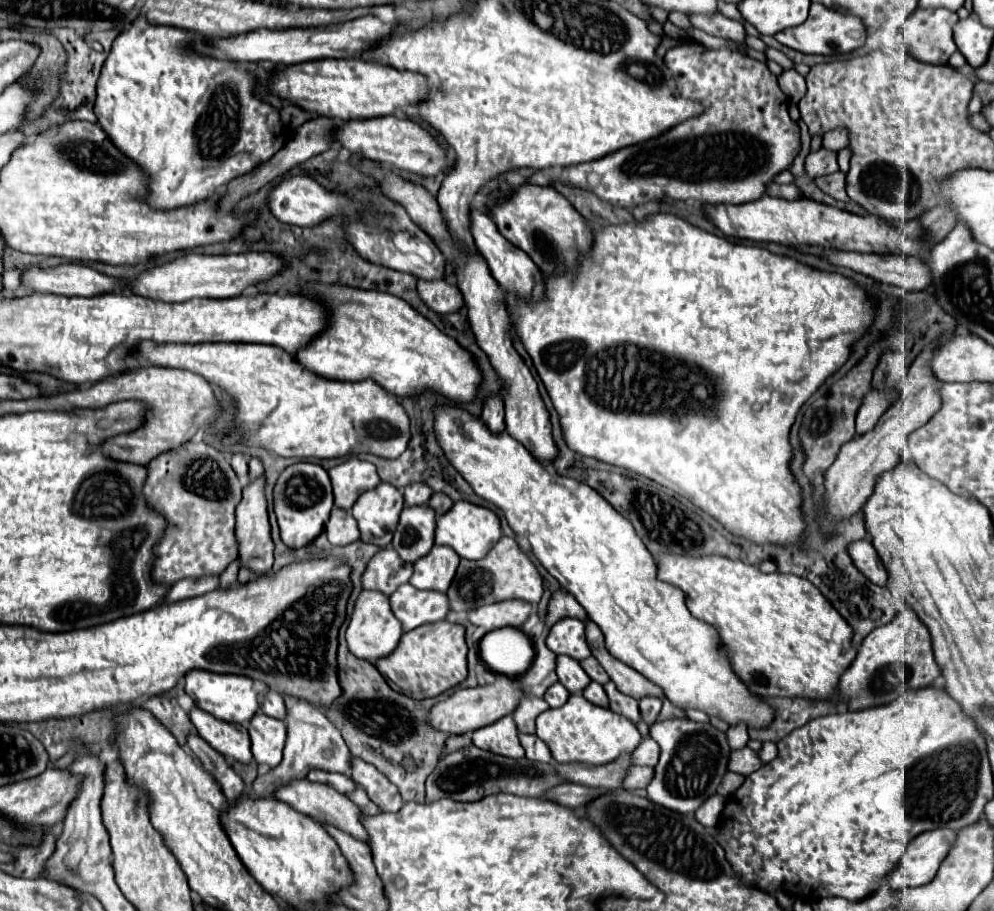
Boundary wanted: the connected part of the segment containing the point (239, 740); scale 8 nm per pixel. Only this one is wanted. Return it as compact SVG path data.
M197 706L191 708L189 718L191 718L193 726L197 728L199 736L203 740L207 740L211 748L215 748L223 756L233 758L233 760L237 760L241 764L253 762L249 732L247 732L245 726L219 720L219 718L211 716L209 712L203 712Z

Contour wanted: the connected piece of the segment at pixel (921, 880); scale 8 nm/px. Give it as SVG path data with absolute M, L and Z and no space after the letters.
M949 828L919 834L907 848L905 856L899 860L895 872L891 872L891 876L887 878L889 886L895 890L903 890L931 882L955 840L957 832Z

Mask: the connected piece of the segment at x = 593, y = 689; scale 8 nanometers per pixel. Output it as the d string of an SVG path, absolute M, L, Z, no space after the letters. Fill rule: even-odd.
M591 682L591 684L583 690L583 696L585 696L589 702L593 702L593 704L597 704L597 706L603 706L603 708L609 704L603 686L597 684L597 682Z

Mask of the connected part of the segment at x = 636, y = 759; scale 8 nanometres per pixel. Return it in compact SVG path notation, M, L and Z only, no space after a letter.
M643 738L643 742L639 744L639 748L631 754L631 764L635 766L655 766L659 760L659 744L655 744L655 740L651 738Z

